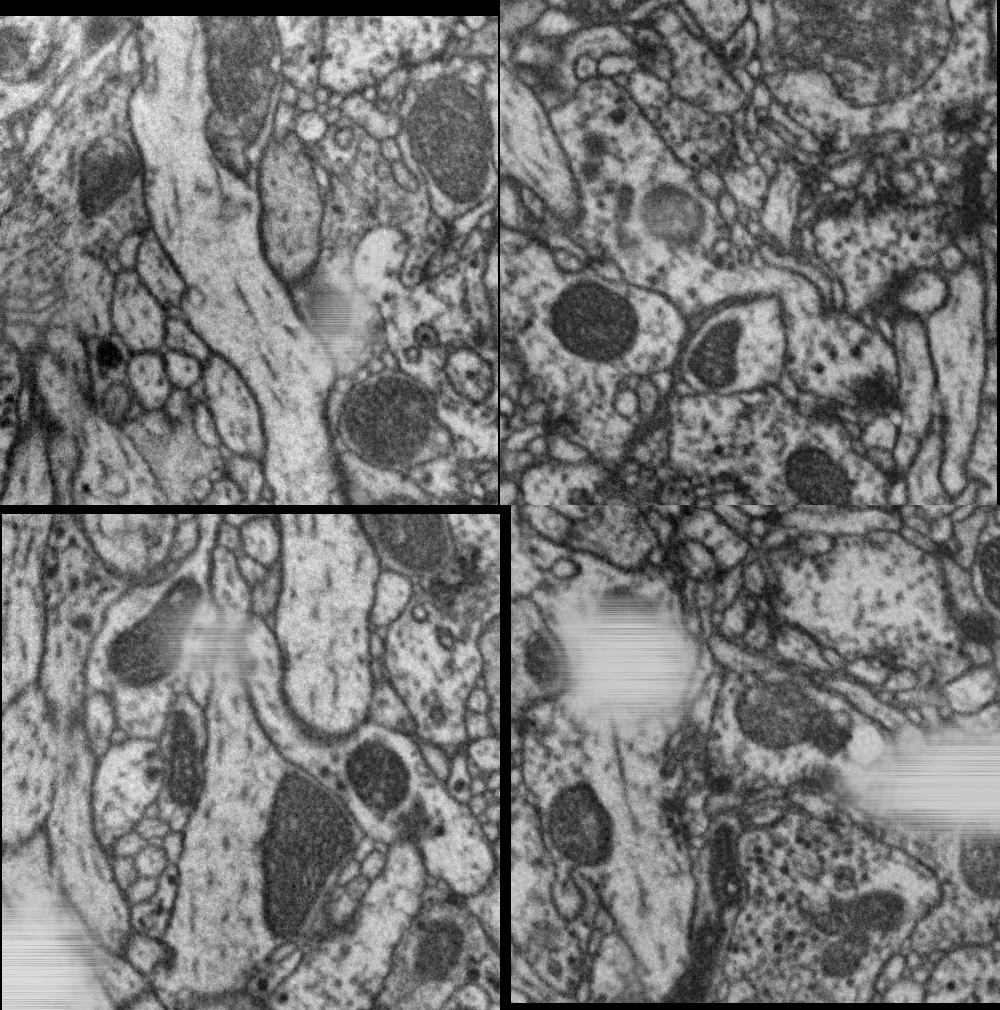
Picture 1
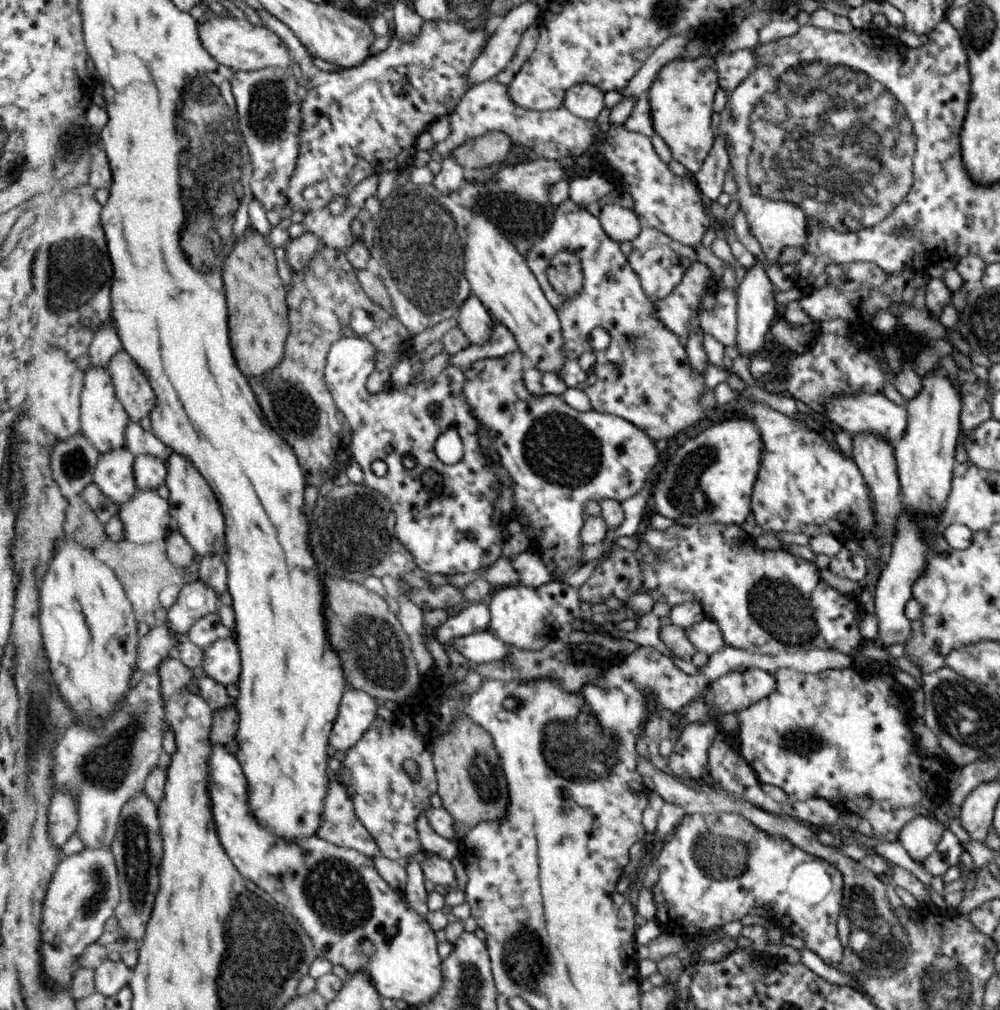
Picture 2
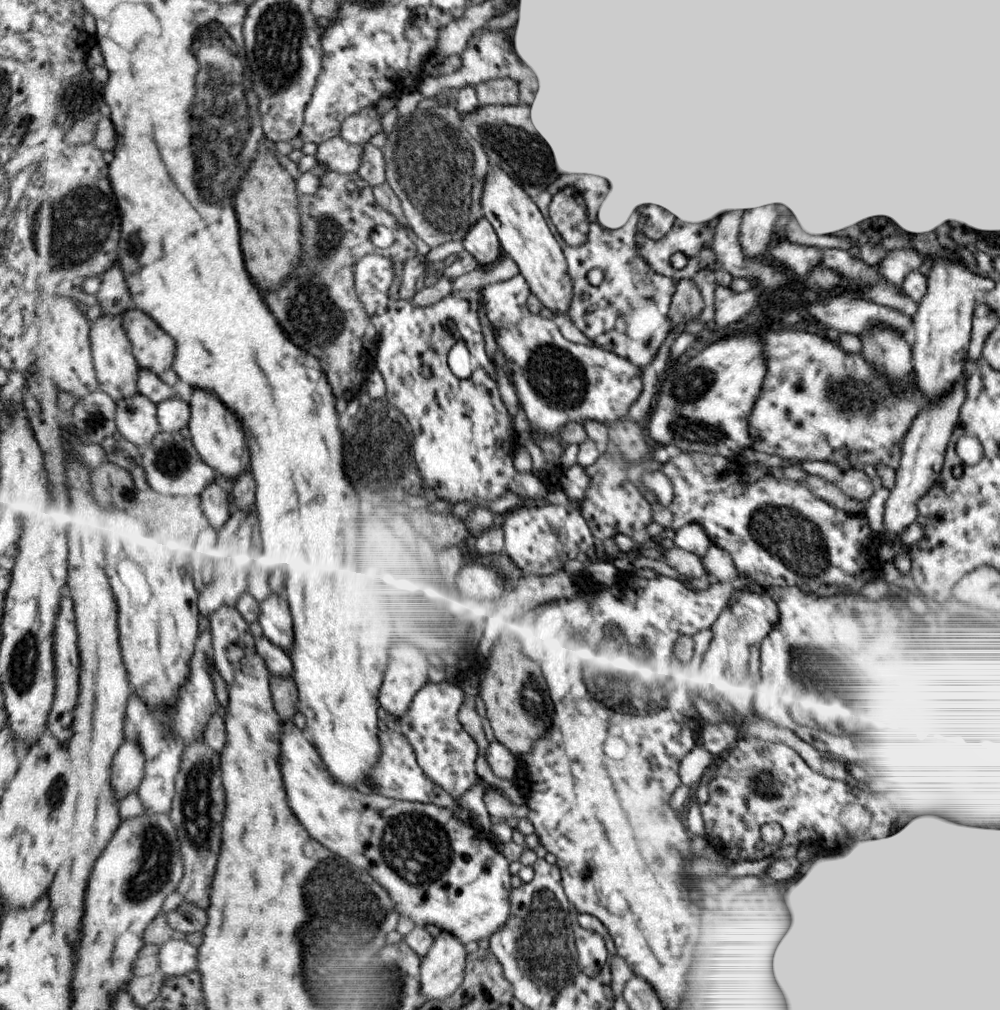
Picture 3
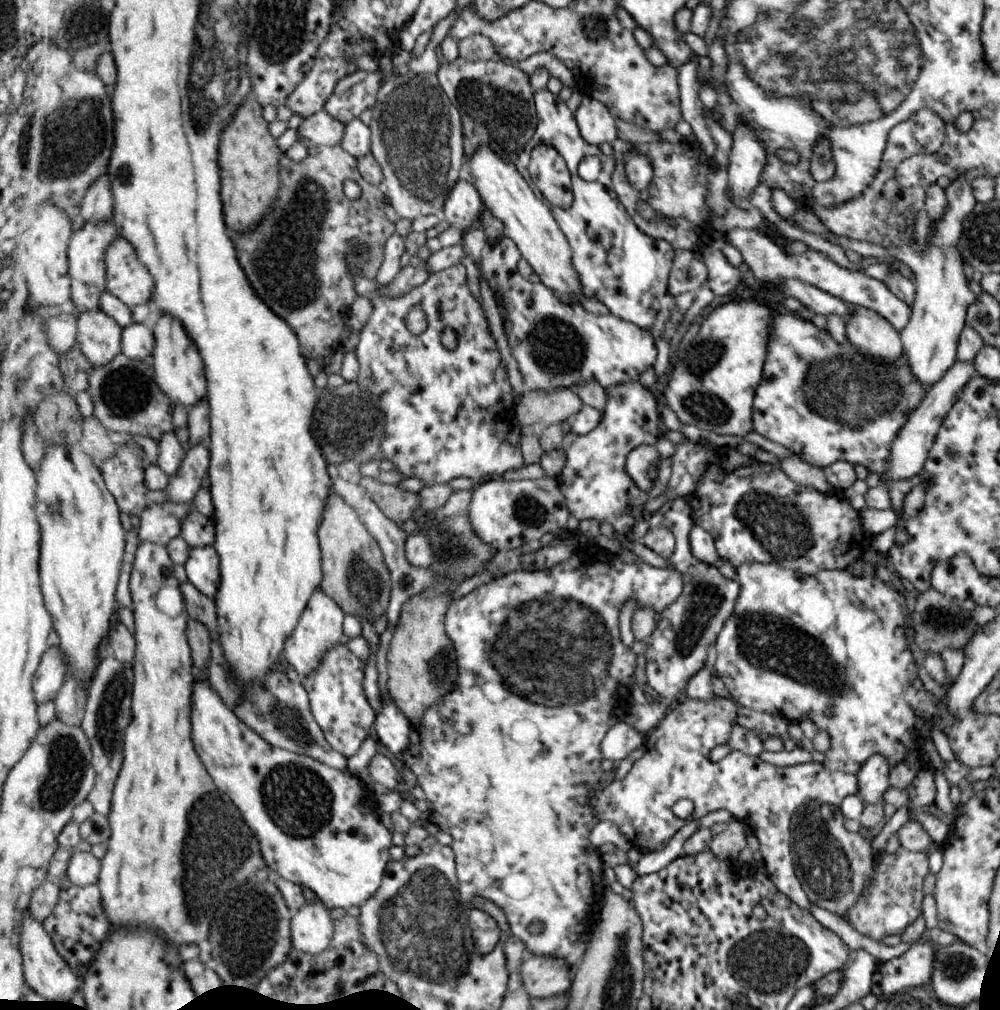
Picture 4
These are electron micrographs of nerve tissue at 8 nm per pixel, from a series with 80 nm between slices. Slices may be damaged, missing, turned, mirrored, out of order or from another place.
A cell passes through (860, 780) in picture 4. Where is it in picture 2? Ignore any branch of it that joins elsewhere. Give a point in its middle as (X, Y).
(919, 838)

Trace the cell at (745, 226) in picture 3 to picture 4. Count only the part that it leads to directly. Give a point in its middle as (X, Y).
(748, 155)

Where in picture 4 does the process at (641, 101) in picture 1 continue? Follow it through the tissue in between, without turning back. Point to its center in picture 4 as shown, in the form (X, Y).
(596, 123)

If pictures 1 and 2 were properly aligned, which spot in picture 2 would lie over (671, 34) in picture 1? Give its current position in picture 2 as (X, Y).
(638, 164)

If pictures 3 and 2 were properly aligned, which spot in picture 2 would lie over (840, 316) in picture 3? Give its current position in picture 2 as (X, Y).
(835, 405)

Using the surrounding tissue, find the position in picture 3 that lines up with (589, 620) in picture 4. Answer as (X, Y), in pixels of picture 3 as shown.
(643, 636)

